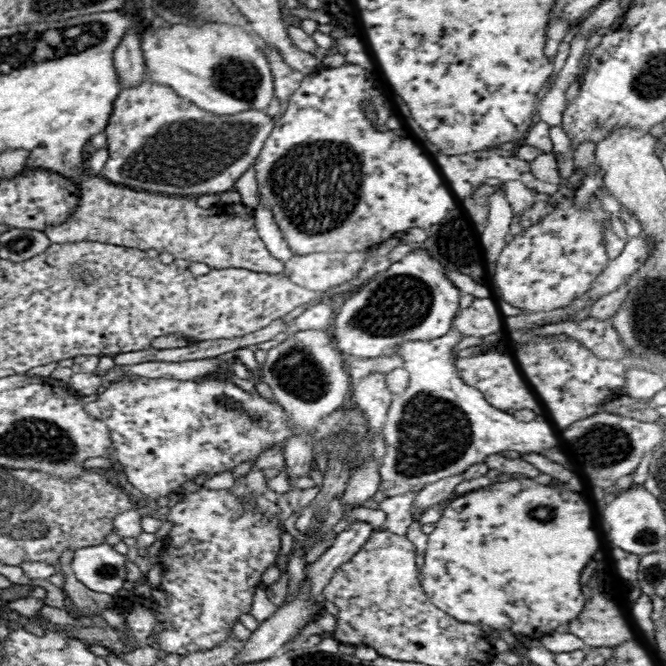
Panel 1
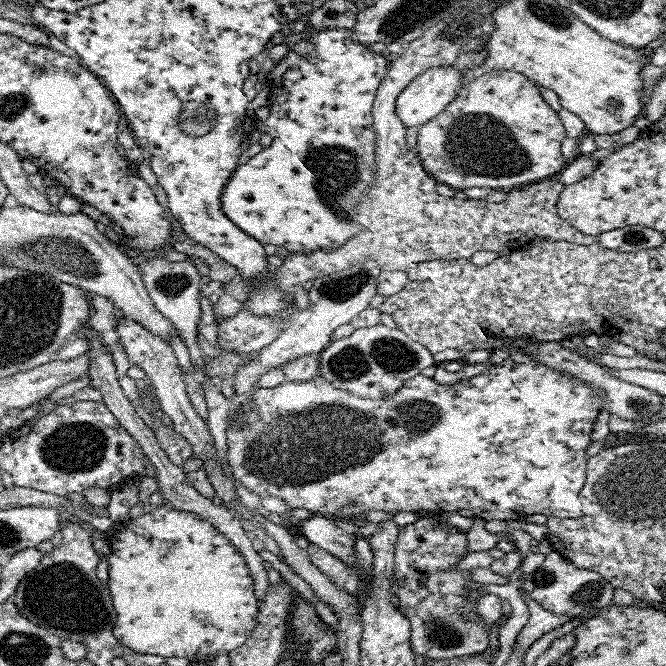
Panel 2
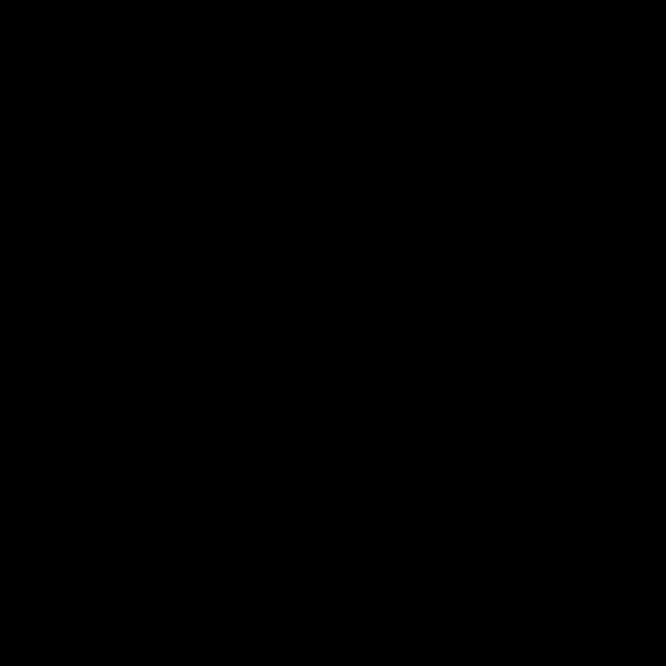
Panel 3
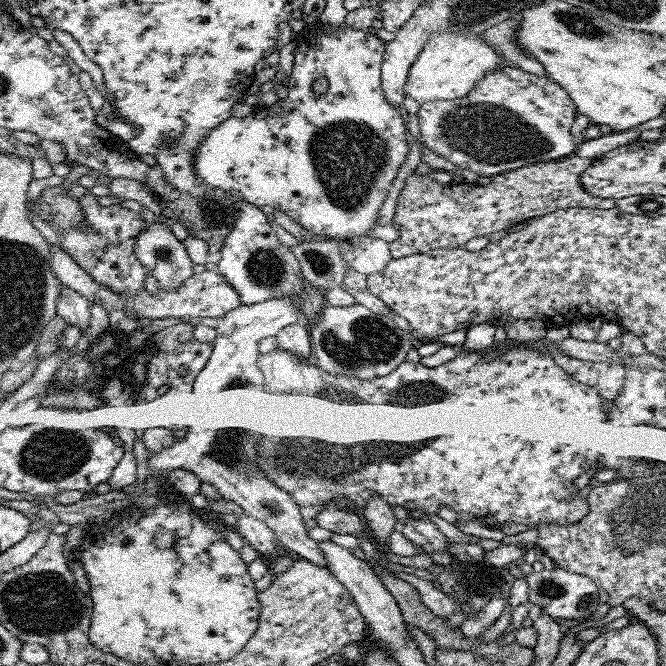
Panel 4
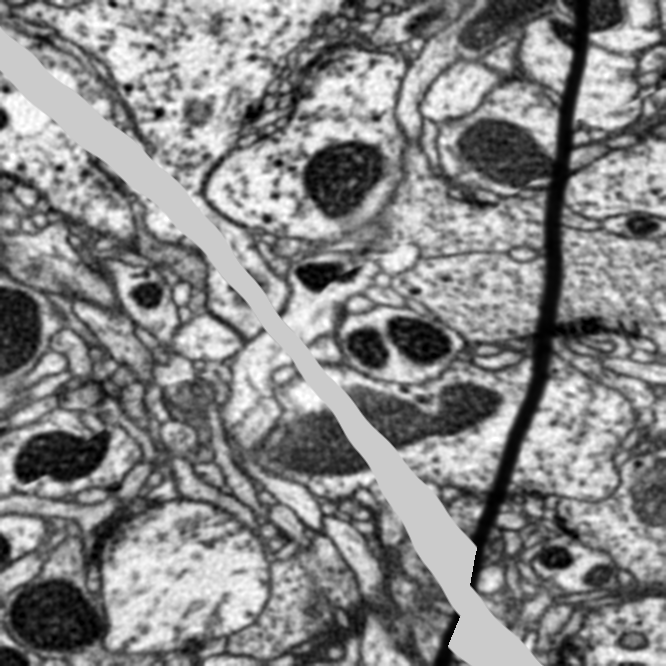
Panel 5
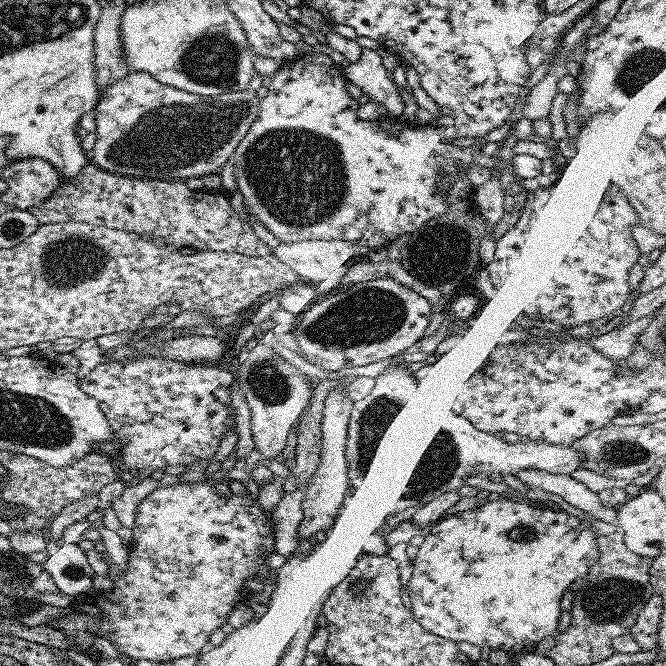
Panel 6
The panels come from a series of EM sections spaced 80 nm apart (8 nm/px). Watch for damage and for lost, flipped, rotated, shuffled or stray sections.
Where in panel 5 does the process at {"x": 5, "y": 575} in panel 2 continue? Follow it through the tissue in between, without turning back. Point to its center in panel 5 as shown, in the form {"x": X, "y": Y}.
{"x": 25, "y": 568}

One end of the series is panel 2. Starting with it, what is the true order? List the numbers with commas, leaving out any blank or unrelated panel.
2, 5, 4, 1, 6

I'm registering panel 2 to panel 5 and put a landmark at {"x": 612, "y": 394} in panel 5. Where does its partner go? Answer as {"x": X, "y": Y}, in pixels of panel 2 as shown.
{"x": 579, "y": 397}

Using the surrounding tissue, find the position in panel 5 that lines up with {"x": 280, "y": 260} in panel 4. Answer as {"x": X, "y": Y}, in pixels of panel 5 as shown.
{"x": 274, "y": 281}

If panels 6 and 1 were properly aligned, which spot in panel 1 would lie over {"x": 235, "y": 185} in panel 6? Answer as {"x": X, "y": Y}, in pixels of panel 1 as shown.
{"x": 253, "y": 203}

